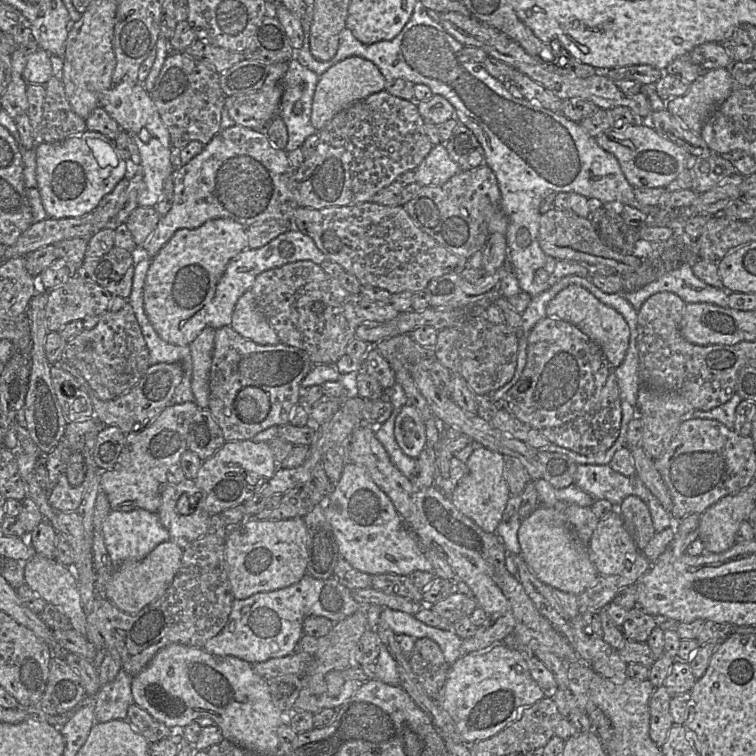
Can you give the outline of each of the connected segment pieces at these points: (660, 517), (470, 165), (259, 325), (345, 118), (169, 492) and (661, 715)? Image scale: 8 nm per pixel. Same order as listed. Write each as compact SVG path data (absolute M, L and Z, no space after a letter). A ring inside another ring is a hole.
M581 464L577 465L573 484L594 500L609 501L615 509L627 496L637 496L647 505L656 532L674 526L670 513L636 474L624 476L614 471L609 464Z
M457 122L452 135L444 142L444 145L450 158L459 165L460 170L470 170L485 165L485 154L482 145L475 134L461 122Z
M251 289L238 299L232 314L231 328L260 345L281 343L276 331L258 308Z
M386 89L345 108L317 133L313 154L288 180L299 207L322 209L371 201L400 174L415 170L433 147L417 102L393 96Z
M185 478L178 484L167 483L161 493L157 514L169 532L170 540L182 549L208 533L211 515L203 508L201 491L193 479ZM182 494L188 495L189 503L195 509L193 513L181 515L177 512L177 501Z
M662 685L654 689L649 702L650 738L660 748L664 744L670 728L674 725L670 713L672 696L675 695L671 695Z

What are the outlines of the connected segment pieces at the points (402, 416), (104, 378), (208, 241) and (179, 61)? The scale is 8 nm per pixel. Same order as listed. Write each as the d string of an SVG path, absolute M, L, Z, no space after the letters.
M404 405L395 419L394 435L403 452L417 459L426 444L426 429L418 410Z
M127 301L117 312L102 313L94 328L84 329L67 342L61 361L76 369L100 400L113 400L128 392L150 366L149 349L131 304Z
M229 218L208 220L198 228L174 233L152 258L143 289L145 313L162 340L190 346L208 326L206 315L228 263L248 247L247 228Z
M172 51L149 94L169 132L173 148L184 148L191 141L206 145L220 131L226 96L220 87L218 73L209 64L184 52Z

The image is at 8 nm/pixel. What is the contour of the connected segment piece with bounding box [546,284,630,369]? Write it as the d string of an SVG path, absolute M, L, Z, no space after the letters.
M571 284L557 293L546 306L546 315L570 322L600 346L615 369L622 363L629 344L630 330L624 317L612 307L600 302L584 287Z

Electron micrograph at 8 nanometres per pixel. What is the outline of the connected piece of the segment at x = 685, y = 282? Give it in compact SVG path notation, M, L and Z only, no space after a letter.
M685 263L635 292L622 294L637 312L649 297L659 292L674 293L686 304L709 303L728 307L729 293L724 288L715 288L696 277L692 265Z

